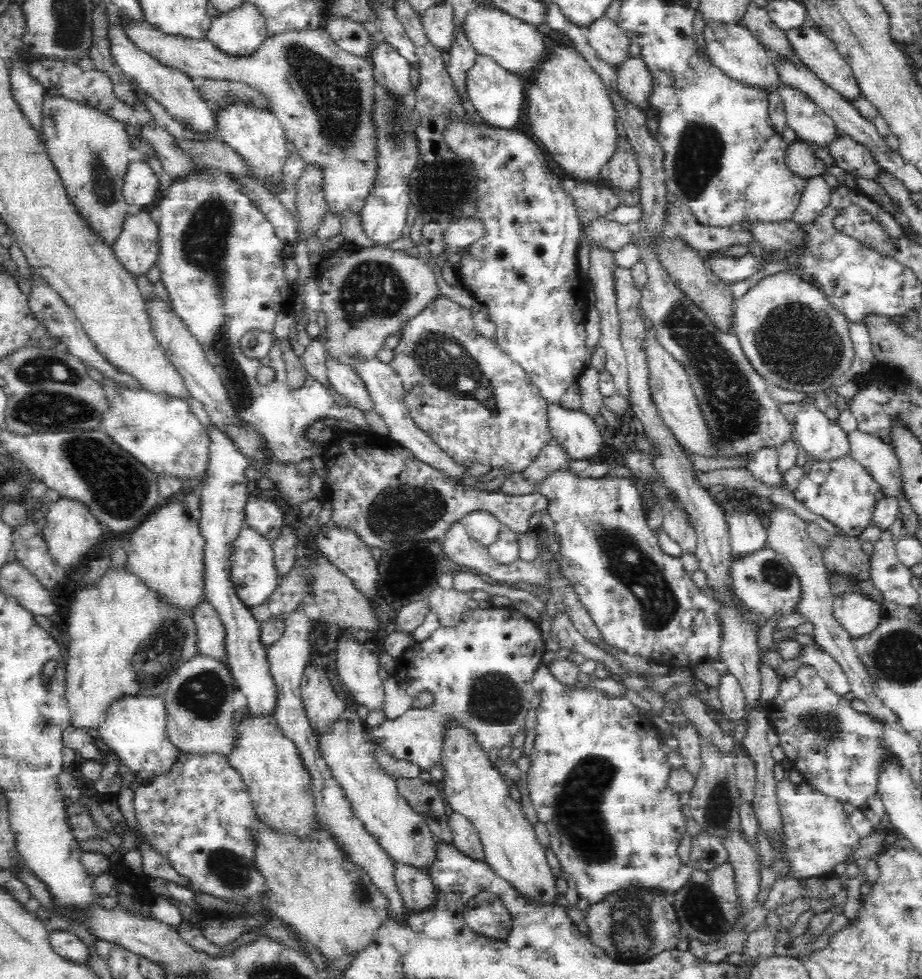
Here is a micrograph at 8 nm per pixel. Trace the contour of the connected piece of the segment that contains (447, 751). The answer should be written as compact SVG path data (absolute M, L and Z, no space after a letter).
M447 715L441 741L445 803L454 813L464 815L478 831L486 863L502 878L538 902L553 902L555 878L547 864L546 852L536 841L533 824L524 816L520 803L510 796L510 782L494 768L489 754L480 747L476 735L458 719Z

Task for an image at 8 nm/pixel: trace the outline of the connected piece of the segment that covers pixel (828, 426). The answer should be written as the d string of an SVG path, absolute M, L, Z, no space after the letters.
M814 401L800 404L792 424L793 438L812 459L830 460L849 452L847 433Z

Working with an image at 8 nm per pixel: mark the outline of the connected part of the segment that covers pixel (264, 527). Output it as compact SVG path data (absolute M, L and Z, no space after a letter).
M250 495L245 506L245 525L250 525L266 538L274 540L284 524L284 510L278 498L272 499L260 495Z

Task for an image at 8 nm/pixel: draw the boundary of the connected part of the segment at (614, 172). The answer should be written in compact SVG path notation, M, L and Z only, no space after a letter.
M616 136L614 152L610 154L610 160L606 162L606 168L609 174L608 182L613 186L631 190L639 184L637 154L626 137Z

